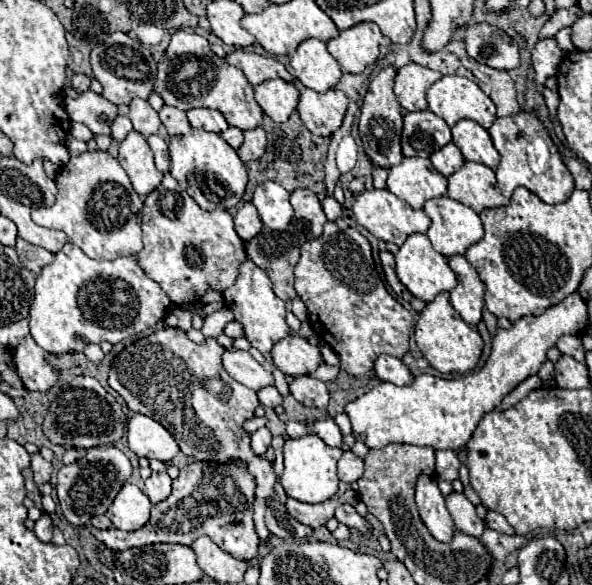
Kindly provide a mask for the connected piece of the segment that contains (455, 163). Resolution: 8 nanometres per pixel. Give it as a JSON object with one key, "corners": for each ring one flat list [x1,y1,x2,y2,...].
{"corners":[[450,142,444,148,440,148,438,152,434,152,430,156,430,162,442,176,450,176,450,174,454,174,456,170,462,168,464,158,462,158,460,148,454,142]]}

